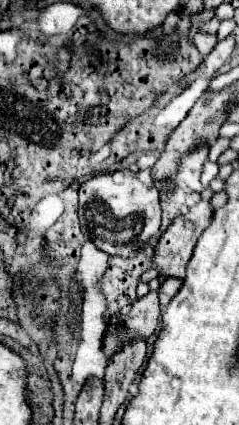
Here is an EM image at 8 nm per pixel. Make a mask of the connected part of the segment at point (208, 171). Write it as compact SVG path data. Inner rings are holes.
M206 161L206 163L204 163L204 167L202 167L202 177L200 177L202 185L204 185L204 187L208 187L208 183L210 183L216 175L218 175L218 165L216 165L216 163L212 163L212 161Z

